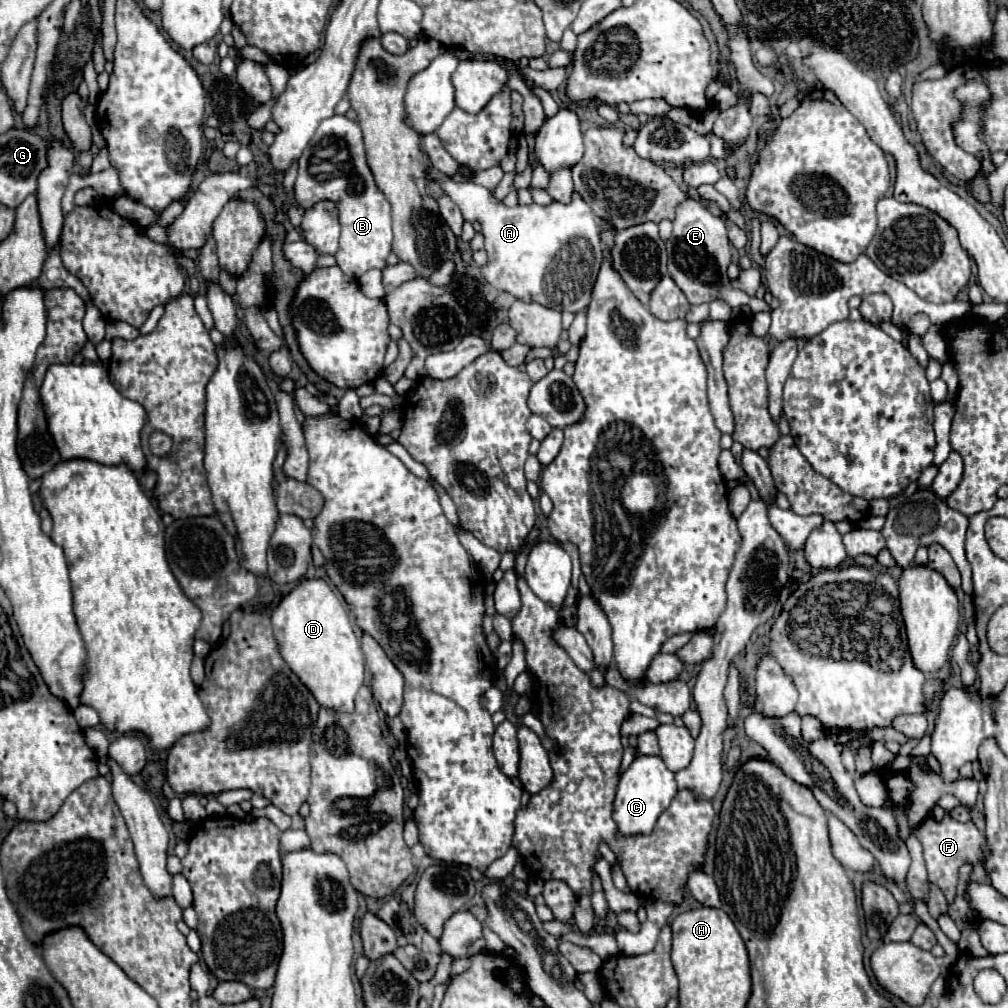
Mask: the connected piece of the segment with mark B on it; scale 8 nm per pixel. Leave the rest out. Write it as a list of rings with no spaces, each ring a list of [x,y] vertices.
[[[333,115],[317,127],[307,149],[299,157],[295,199],[305,209],[319,199],[333,199],[339,205],[341,239],[335,259],[343,273],[349,277],[361,277],[371,267],[387,267],[387,255],[391,253],[393,239],[391,205],[375,185],[365,161],[365,145],[357,121],[351,121],[345,115]]]

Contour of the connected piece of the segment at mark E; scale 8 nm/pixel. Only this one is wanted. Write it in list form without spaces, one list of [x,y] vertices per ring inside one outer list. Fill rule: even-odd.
[[[687,197],[683,203],[677,205],[677,213],[673,219],[673,235],[667,241],[669,253],[669,273],[671,279],[679,285],[679,289],[687,295],[689,303],[705,303],[713,299],[725,299],[731,307],[745,305],[749,297],[743,291],[737,291],[729,285],[727,267],[731,263],[729,239],[725,223],[711,215],[703,201]]]

